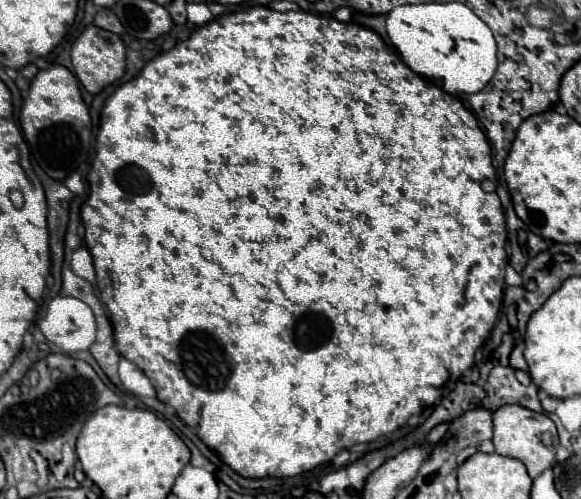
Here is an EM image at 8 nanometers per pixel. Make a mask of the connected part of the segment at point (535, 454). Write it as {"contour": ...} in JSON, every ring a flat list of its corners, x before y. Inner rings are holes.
{"contour":[[507,404,493,412,493,446,497,454,521,460,529,476,537,478,543,470,547,470,553,464,555,450,559,446,559,436,553,420,549,420,545,414,531,412,517,404]]}

